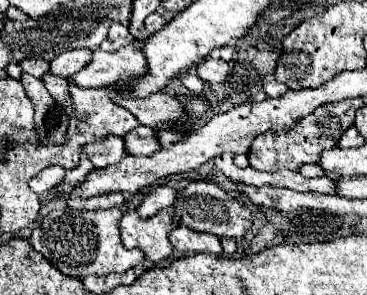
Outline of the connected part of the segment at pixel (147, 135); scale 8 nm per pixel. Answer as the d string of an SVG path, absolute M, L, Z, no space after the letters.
M138 126L136 130L132 130L132 134L124 136L124 142L126 152L132 156L150 156L162 148L156 138L156 132L148 126Z

